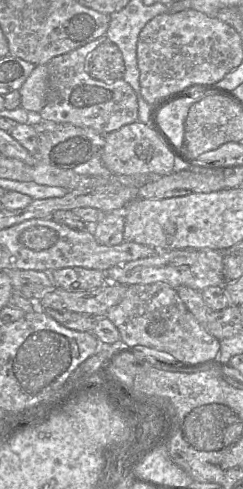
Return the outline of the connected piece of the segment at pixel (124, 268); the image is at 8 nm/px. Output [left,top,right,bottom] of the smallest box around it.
[105,249,224,292]

